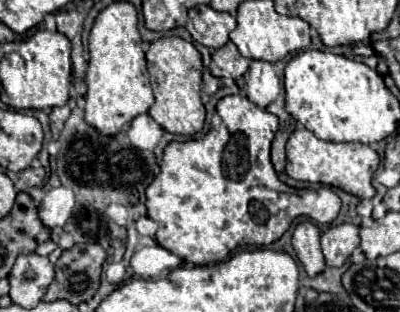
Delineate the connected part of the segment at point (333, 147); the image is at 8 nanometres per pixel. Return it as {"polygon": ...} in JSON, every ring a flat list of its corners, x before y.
{"polygon":[[297,129,287,141,287,175,289,177,297,181,307,181,307,183,339,187,345,193,355,195,359,199,371,199,377,195,377,189,373,187,371,181,379,163,381,163,379,155,369,145,321,141,307,129]]}

